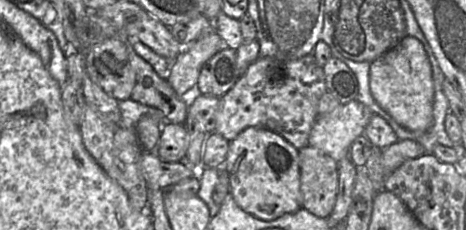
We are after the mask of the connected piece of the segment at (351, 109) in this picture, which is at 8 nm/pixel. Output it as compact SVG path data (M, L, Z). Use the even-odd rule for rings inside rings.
M356 99L340 104L331 112L317 117L309 135L308 146L322 150L339 162L350 156L352 143L364 134L373 114L369 107Z

